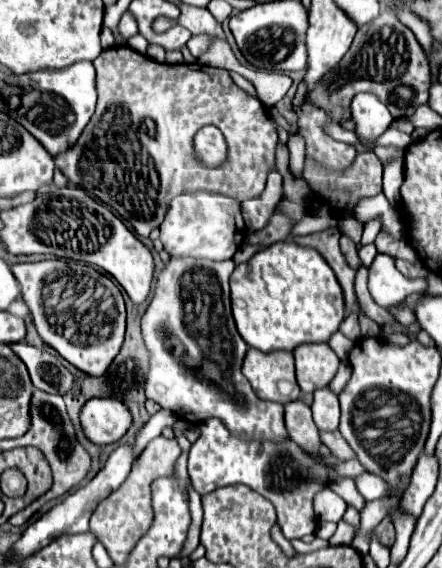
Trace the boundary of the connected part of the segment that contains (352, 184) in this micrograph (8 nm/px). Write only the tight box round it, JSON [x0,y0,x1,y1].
[304,151,382,209]

